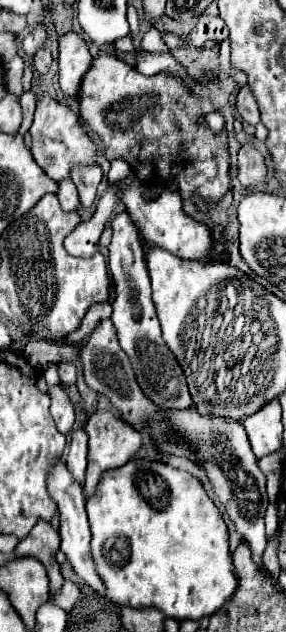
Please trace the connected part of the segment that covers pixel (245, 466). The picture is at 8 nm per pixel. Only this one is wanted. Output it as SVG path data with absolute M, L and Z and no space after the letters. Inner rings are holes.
M171 410L169 418L173 426L177 426L177 432L193 442L199 454L201 468L207 472L207 478L211 480L217 498L225 506L229 518L235 522L237 532L247 540L253 560L257 566L263 564L263 552L265 552L265 510L269 506L267 492L265 492L265 474L261 474L257 466L257 458L251 450L251 444L247 440L245 428L241 422L233 422L227 418L209 418L197 414L197 410Z

